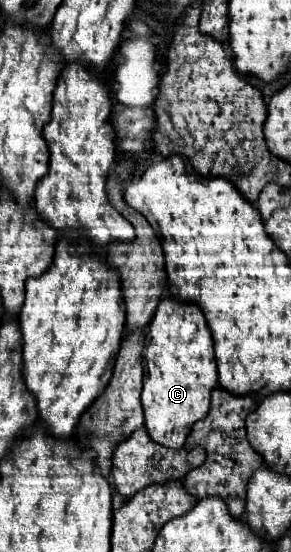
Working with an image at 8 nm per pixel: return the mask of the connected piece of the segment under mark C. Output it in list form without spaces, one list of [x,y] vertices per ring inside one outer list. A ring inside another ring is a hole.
[[[164,297],[158,303],[156,315],[148,325],[144,343],[144,427],[156,443],[166,447],[182,447],[188,431],[198,419],[204,419],[210,409],[210,393],[218,383],[214,339],[196,303]]]

